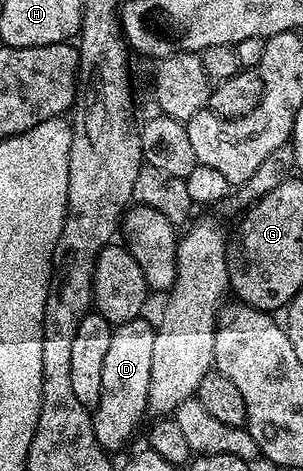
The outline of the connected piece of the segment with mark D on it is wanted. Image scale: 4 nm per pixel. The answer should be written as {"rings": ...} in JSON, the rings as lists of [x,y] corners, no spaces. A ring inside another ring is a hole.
{"rings":[[[145,318],[119,324],[111,334],[111,350],[103,357],[103,387],[99,402],[92,409],[93,429],[99,446],[116,454],[147,416],[151,386],[151,353],[155,346],[155,328]]]}

